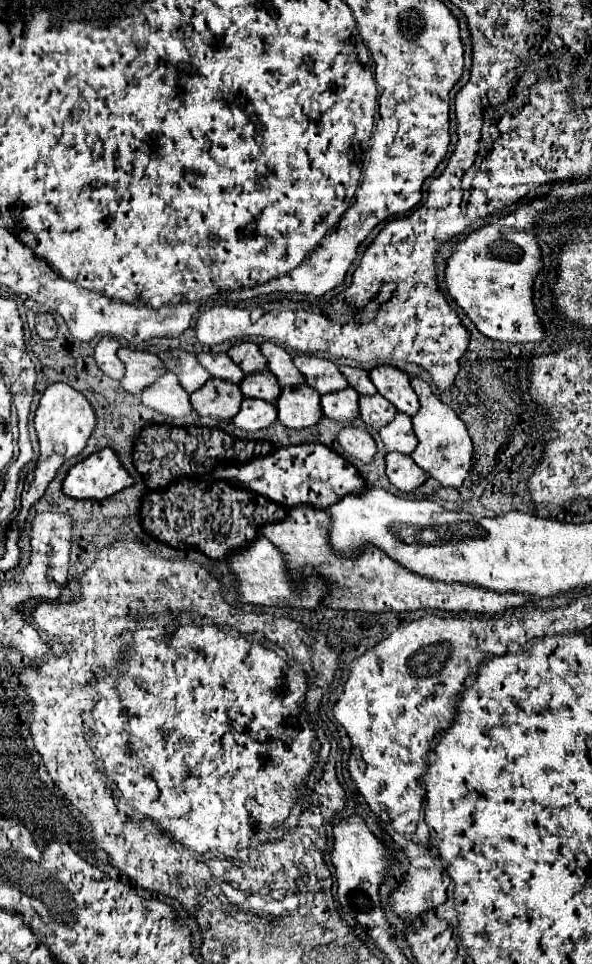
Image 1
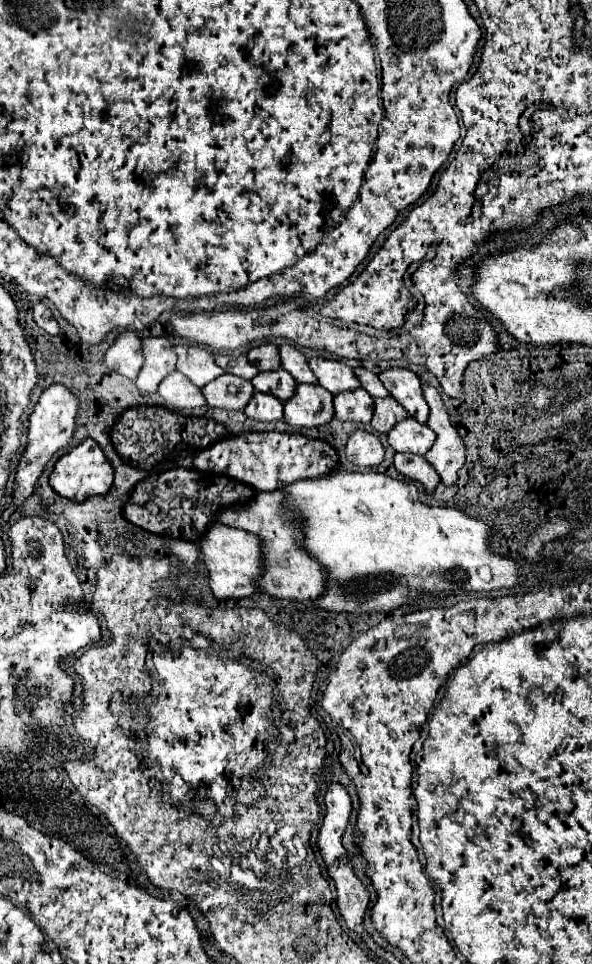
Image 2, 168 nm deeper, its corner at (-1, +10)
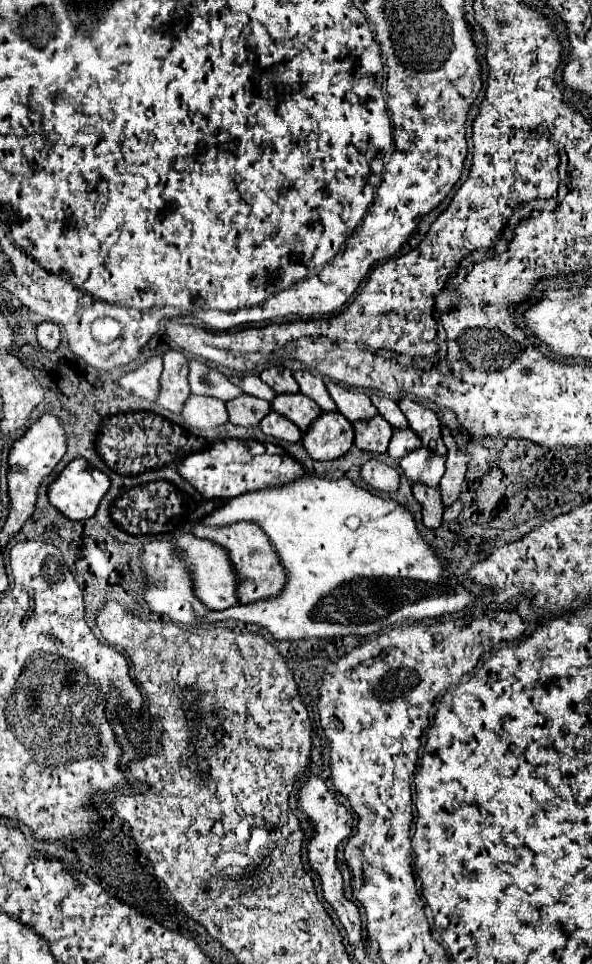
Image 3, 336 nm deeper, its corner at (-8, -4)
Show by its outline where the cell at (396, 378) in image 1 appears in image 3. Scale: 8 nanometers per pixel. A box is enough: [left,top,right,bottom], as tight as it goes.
[399,398,445,454]

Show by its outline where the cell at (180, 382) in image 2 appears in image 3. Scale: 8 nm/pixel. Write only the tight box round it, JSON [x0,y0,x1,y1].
[181,396,227,430]

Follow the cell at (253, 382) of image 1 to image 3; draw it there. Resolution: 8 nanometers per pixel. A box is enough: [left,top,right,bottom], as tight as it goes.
[271,394,321,432]

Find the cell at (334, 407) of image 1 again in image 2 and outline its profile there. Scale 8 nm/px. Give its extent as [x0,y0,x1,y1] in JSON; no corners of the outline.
[334,388,374,424]

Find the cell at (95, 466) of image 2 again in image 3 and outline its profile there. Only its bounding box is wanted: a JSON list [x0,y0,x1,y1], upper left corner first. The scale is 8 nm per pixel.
[49,458,111,520]

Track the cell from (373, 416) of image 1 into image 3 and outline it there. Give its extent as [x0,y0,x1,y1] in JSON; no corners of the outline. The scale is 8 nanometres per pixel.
[387,428,421,460]

